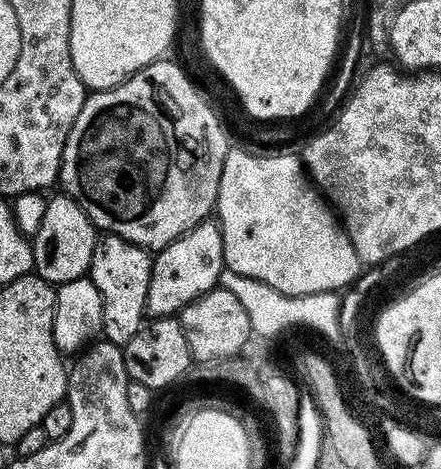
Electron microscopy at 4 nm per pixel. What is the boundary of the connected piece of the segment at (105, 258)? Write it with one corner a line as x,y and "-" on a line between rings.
108,233
102,234
95,245
95,257
91,257
88,277
99,293
102,295
102,327
100,334
110,343
114,343
119,348
124,348
135,333
143,326
147,319
145,302
147,301
147,285
151,285
151,269
153,260
150,252
144,247
136,247
133,243
128,243
119,238
118,235

